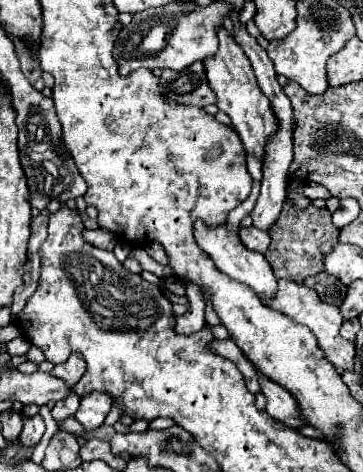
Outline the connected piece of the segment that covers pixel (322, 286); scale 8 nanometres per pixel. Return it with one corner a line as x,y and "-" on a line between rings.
327,272
305,278
305,286
313,288
319,294
321,300
325,300
329,304
335,304
335,306
339,306
341,296
345,296
345,290
347,290
347,286
339,282
339,278
333,278

